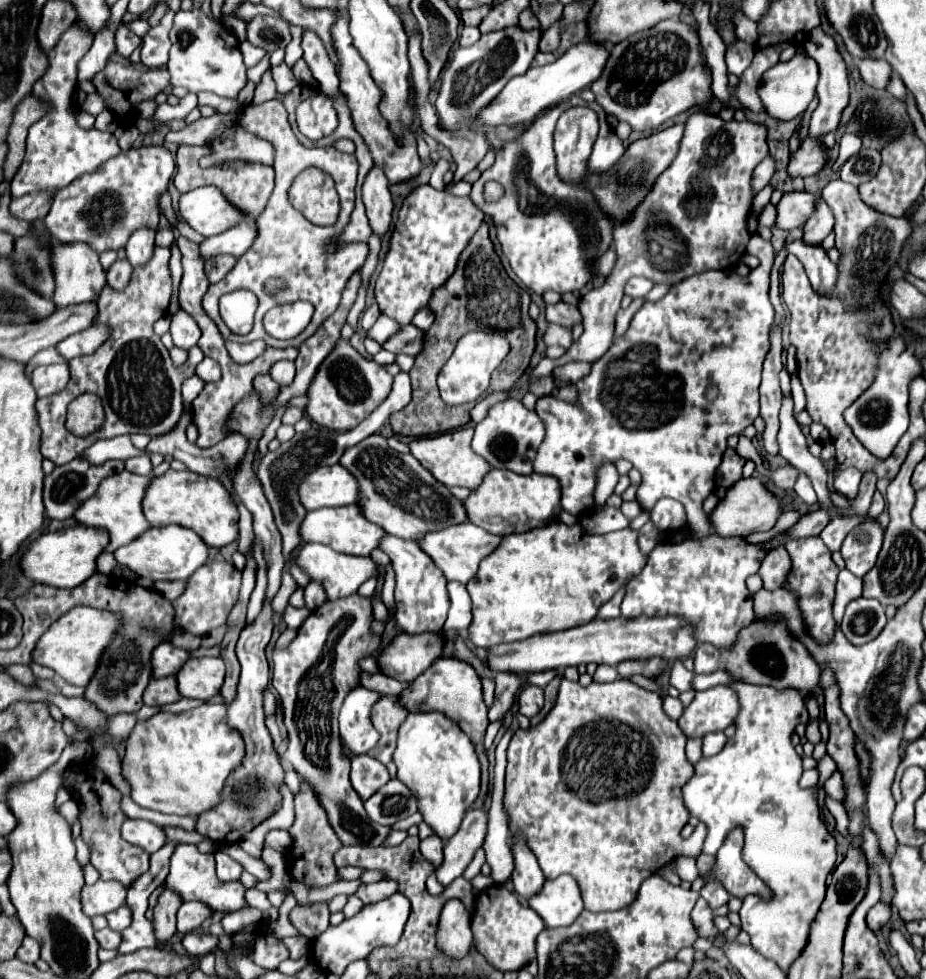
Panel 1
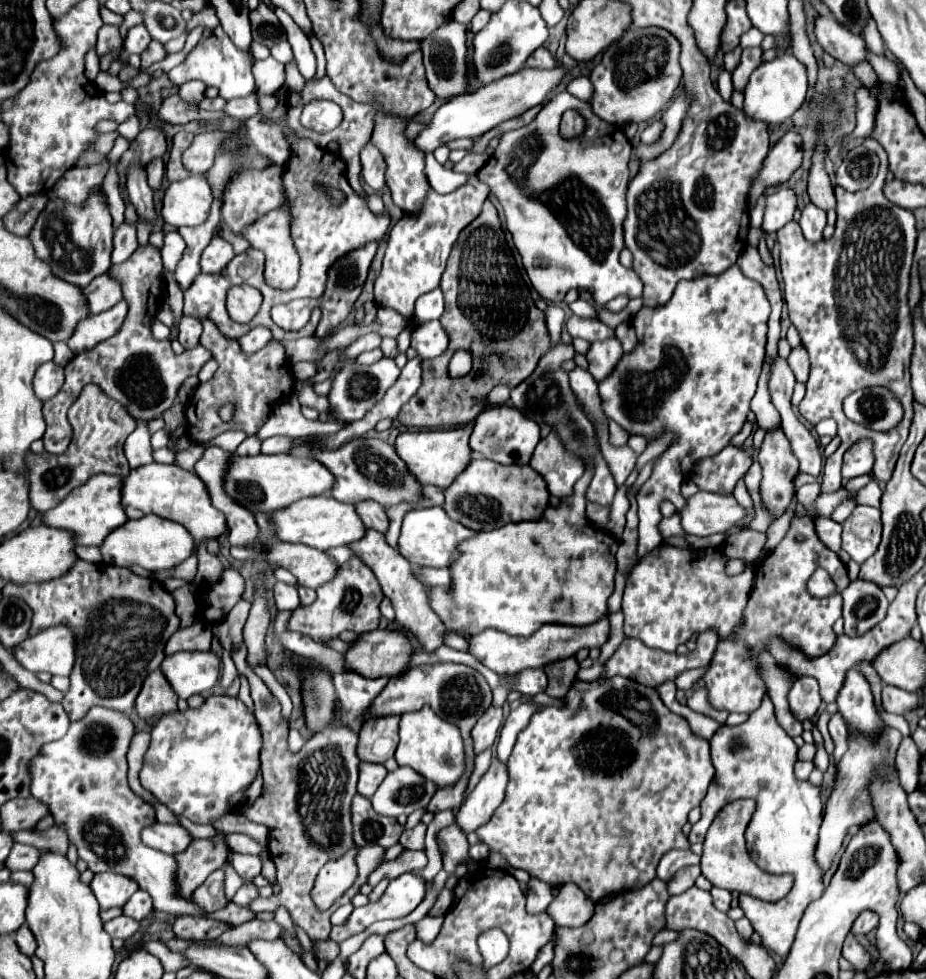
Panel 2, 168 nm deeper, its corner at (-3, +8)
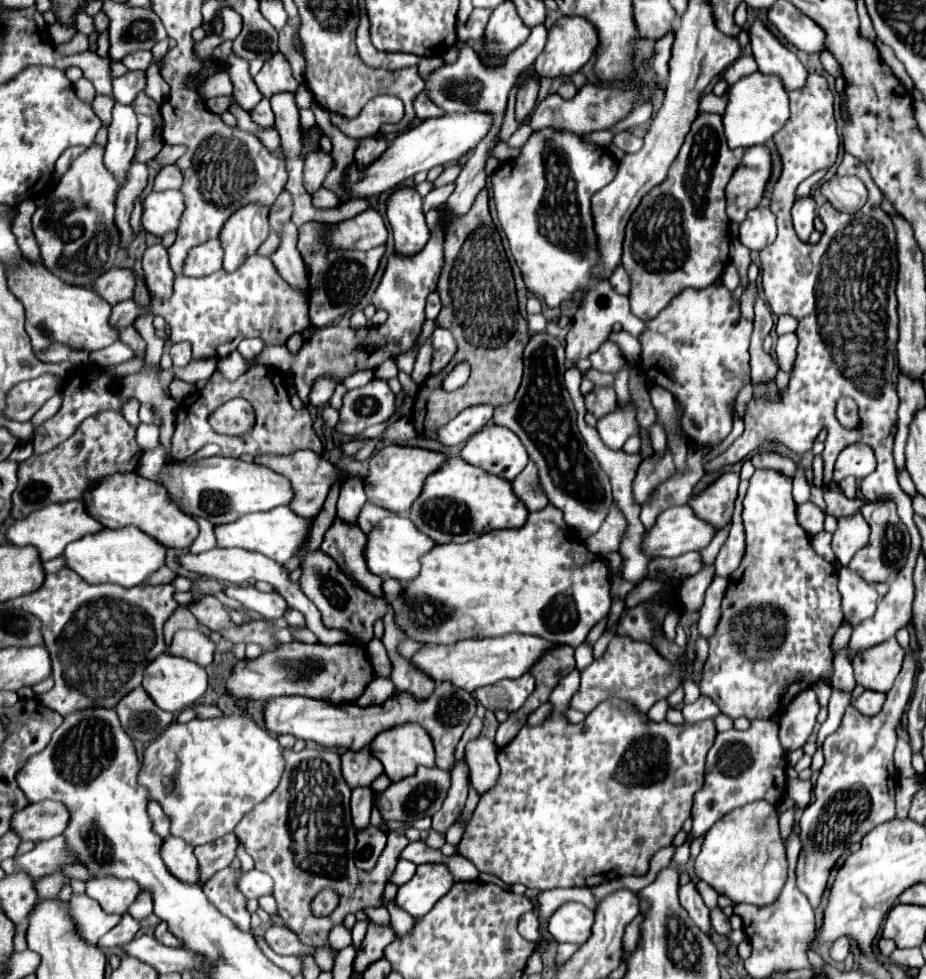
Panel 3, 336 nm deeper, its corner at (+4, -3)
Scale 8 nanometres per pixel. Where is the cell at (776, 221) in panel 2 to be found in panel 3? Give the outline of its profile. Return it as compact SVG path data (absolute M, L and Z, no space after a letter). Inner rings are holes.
M754 208L740 224L740 242L750 250L764 250L776 238L776 216L770 208Z

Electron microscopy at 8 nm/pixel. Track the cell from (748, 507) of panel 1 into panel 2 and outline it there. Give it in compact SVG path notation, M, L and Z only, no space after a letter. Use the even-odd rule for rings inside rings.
M697 491L687 499L687 505L679 511L681 527L687 535L707 537L725 533L745 517L745 509L735 501L733 495L717 495Z

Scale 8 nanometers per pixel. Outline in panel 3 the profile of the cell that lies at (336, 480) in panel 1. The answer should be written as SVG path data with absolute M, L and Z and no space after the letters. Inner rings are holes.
M212 456L206 460L196 460L190 464L174 462L162 468L160 484L166 486L168 494L186 514L204 516L212 524L230 524L240 516L254 512L268 512L276 506L288 506L292 502L292 484L286 476L272 472L268 466L256 462L244 462L240 458Z

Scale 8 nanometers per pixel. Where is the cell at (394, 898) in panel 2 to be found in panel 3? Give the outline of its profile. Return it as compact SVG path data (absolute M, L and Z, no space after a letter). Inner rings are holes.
M420 864L414 878L398 888L396 906L412 914L424 916L454 886L454 878L444 864Z

